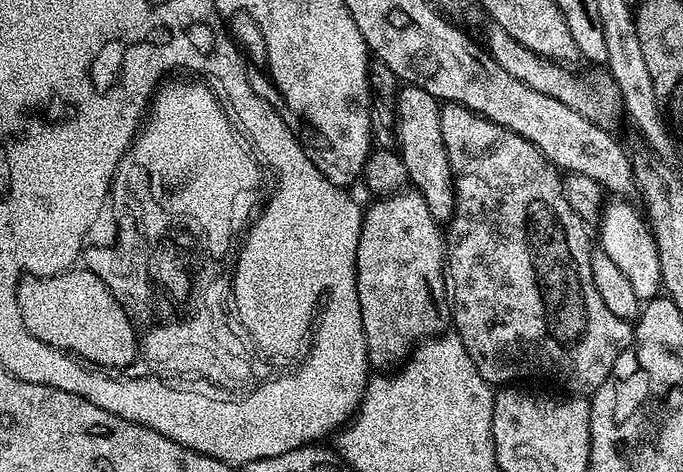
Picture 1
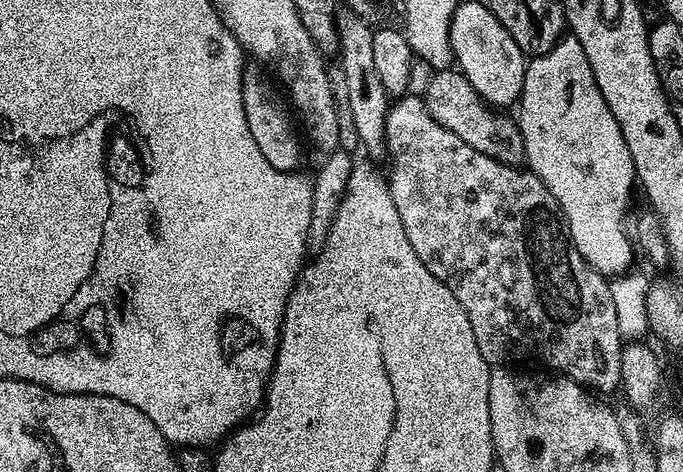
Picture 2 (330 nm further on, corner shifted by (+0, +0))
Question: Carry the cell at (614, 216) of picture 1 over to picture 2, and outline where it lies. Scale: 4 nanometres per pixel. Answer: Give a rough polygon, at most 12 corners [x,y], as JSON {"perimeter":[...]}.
{"perimeter":[[586,50],[527,61],[527,167],[601,276],[633,267],[636,171]]}

